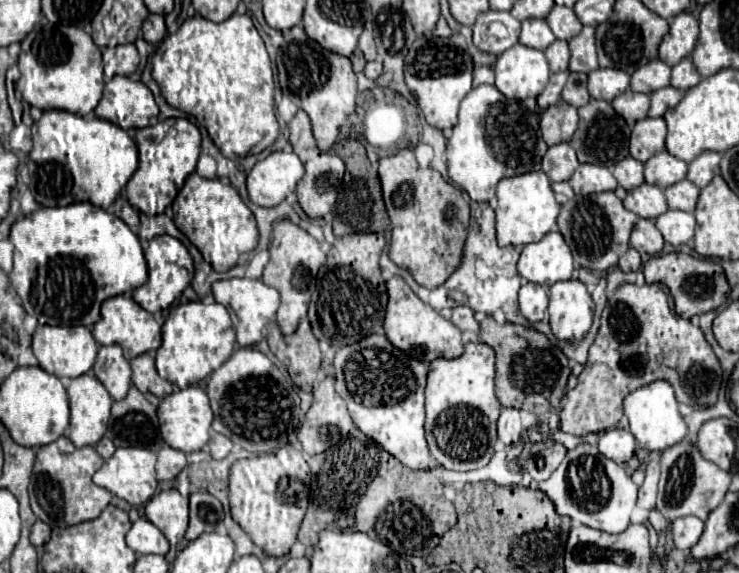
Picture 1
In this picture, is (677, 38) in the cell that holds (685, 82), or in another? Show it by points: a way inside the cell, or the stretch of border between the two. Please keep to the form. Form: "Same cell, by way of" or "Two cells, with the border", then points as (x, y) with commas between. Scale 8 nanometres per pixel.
Two cells, with the border (672, 67), (676, 66), (683, 58), (690, 56)

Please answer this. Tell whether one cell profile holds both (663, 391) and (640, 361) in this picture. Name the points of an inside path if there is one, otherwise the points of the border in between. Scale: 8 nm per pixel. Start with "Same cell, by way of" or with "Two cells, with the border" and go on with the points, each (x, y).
Two cells, with the border (624, 418), (622, 403), (625, 396), (638, 387), (653, 382), (654, 379), (665, 379), (667, 382), (670, 382), (680, 405)

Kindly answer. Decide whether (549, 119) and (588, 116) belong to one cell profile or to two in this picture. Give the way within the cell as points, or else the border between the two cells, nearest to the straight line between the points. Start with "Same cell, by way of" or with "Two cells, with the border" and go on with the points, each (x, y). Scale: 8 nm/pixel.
Two cells, with the border (570, 143), (572, 137), (574, 136), (574, 133), (577, 131), (578, 128), (578, 109)

